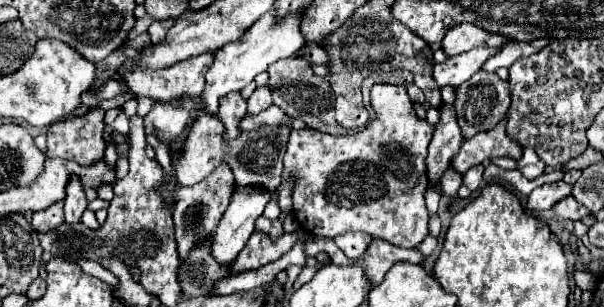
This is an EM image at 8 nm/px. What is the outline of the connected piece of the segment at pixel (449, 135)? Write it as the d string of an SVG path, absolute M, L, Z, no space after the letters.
M444 86L440 88L442 98L442 110L440 110L440 122L436 124L430 148L428 148L428 182L432 188L440 188L442 174L450 168L450 162L454 154L458 154L458 148L462 144L462 134L458 130L458 124L454 122L454 110L450 110L454 102L454 88Z

